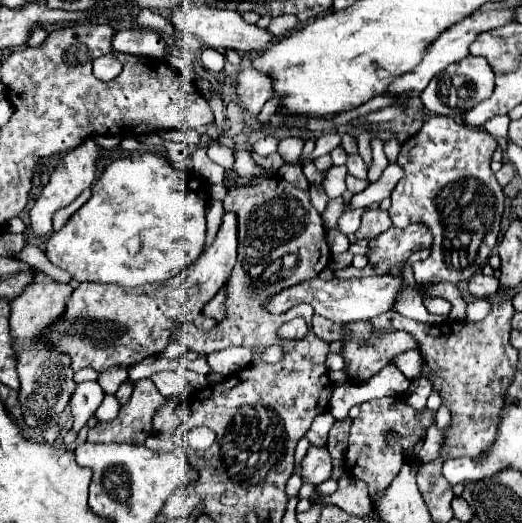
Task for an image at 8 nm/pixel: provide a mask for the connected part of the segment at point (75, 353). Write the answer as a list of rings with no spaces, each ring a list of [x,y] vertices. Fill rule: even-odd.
[[[224,213],[220,229],[202,257],[184,273],[160,285],[120,287],[80,283],[66,303],[64,317],[52,325],[50,333],[40,335],[42,343],[50,345],[58,353],[66,353],[74,371],[92,367],[96,373],[104,373],[110,367],[128,369],[146,357],[160,355],[172,341],[174,329],[184,321],[194,323],[202,331],[210,331],[216,321],[202,317],[202,307],[216,295],[232,273],[238,247],[236,233],[234,213]]]

